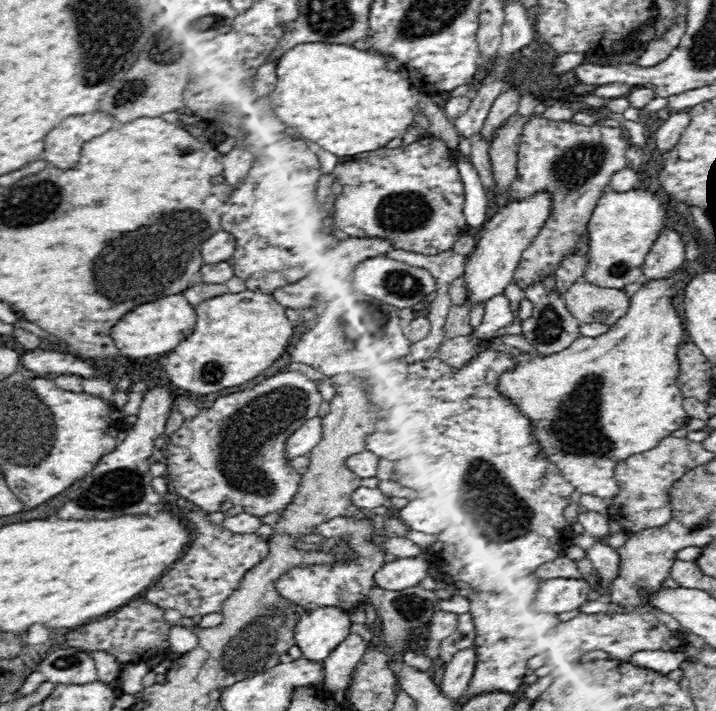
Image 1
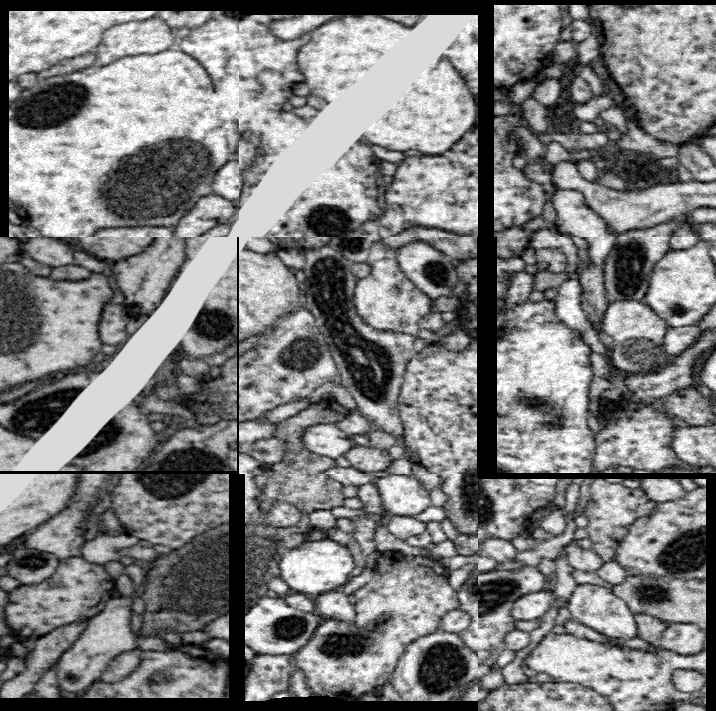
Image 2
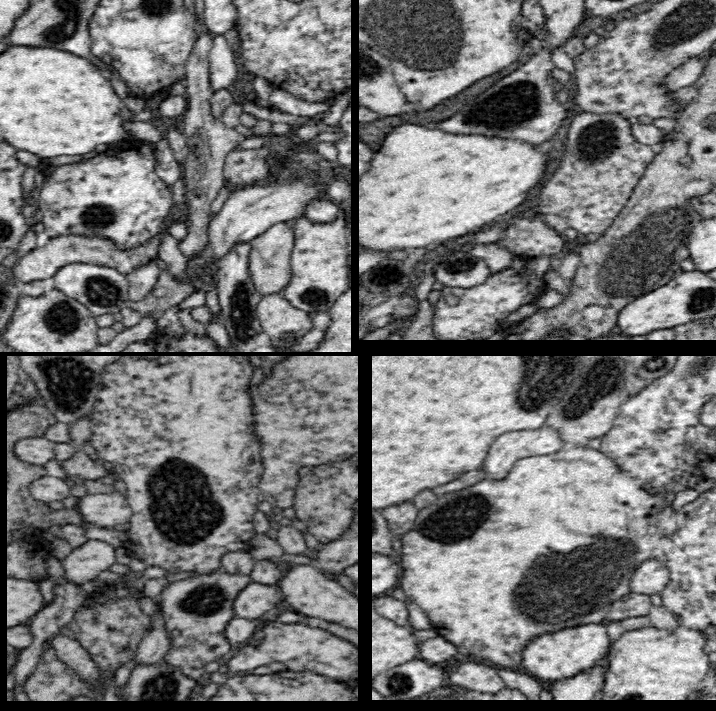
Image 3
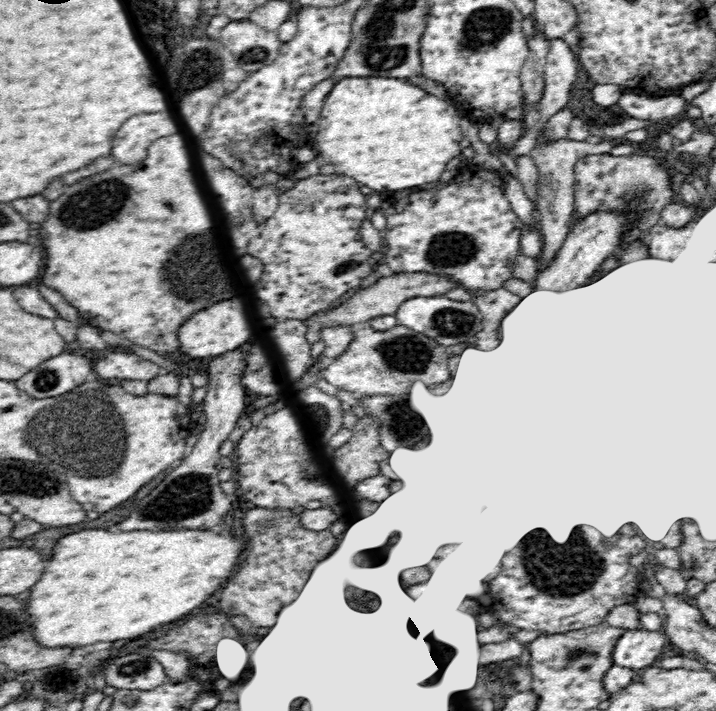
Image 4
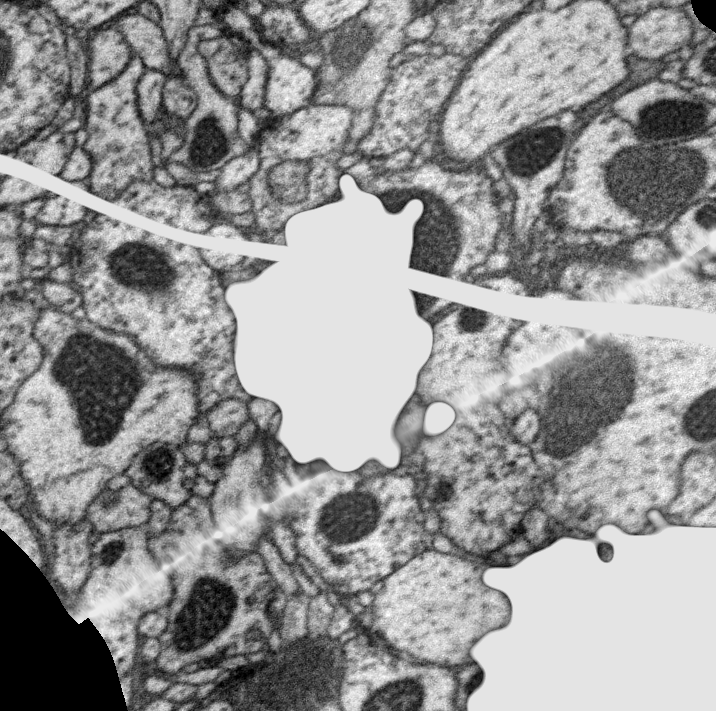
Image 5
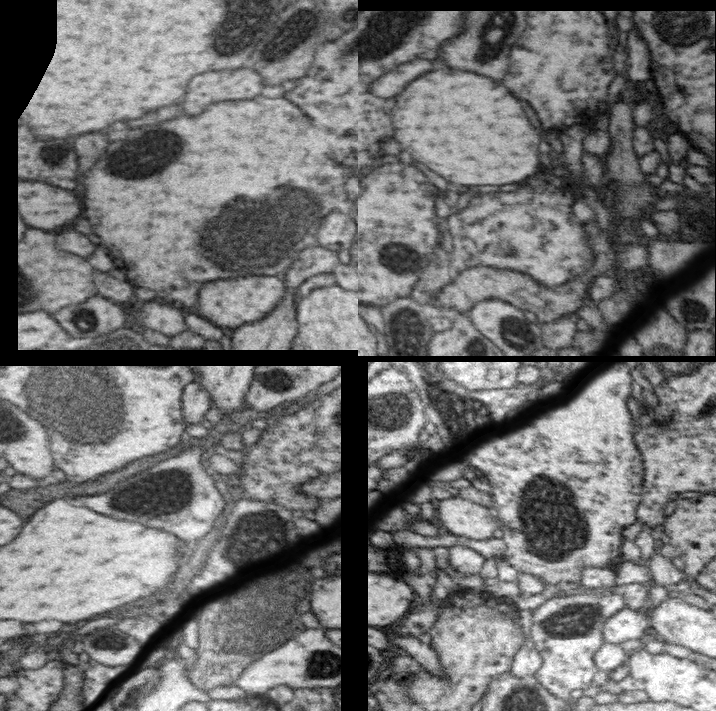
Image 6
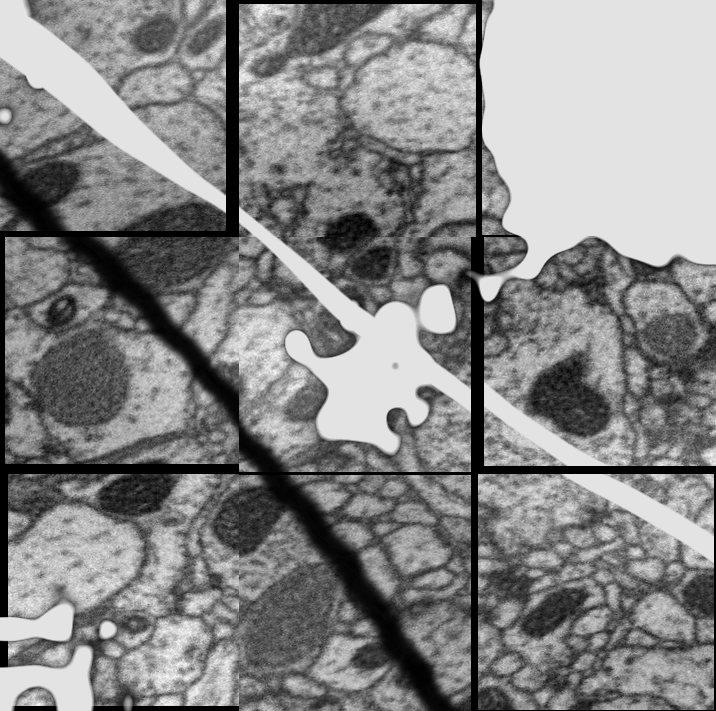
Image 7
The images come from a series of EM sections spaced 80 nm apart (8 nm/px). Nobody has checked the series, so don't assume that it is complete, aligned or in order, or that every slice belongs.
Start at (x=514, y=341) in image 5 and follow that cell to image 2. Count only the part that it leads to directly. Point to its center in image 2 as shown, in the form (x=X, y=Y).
(x=113, y=238)

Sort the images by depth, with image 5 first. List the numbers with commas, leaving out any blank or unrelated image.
5, 1, 4, 3, 6, 2, 7

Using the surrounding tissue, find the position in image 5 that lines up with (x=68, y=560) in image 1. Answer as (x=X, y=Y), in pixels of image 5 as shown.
(x=553, y=71)

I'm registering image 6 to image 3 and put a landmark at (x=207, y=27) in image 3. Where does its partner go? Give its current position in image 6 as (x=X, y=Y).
(x=627, y=68)

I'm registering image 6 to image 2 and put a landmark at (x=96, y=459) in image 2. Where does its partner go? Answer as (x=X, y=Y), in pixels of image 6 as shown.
(x=165, y=525)

